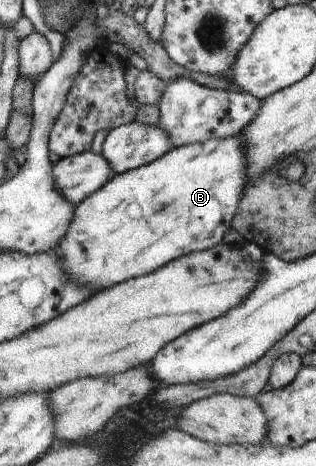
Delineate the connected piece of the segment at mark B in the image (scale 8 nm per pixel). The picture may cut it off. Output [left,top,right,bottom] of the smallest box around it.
[55,136,249,289]

